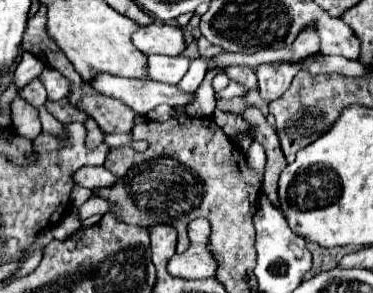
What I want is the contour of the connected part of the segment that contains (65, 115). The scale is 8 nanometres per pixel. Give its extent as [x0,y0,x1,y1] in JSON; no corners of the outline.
[46,100,88,124]

